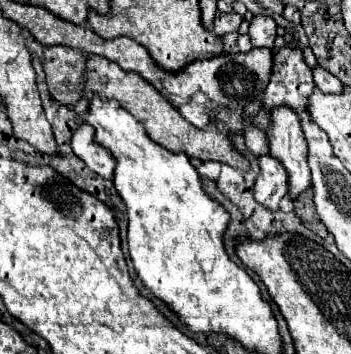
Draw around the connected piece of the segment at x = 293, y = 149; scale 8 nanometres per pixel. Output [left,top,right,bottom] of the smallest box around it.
[269,108,311,200]

